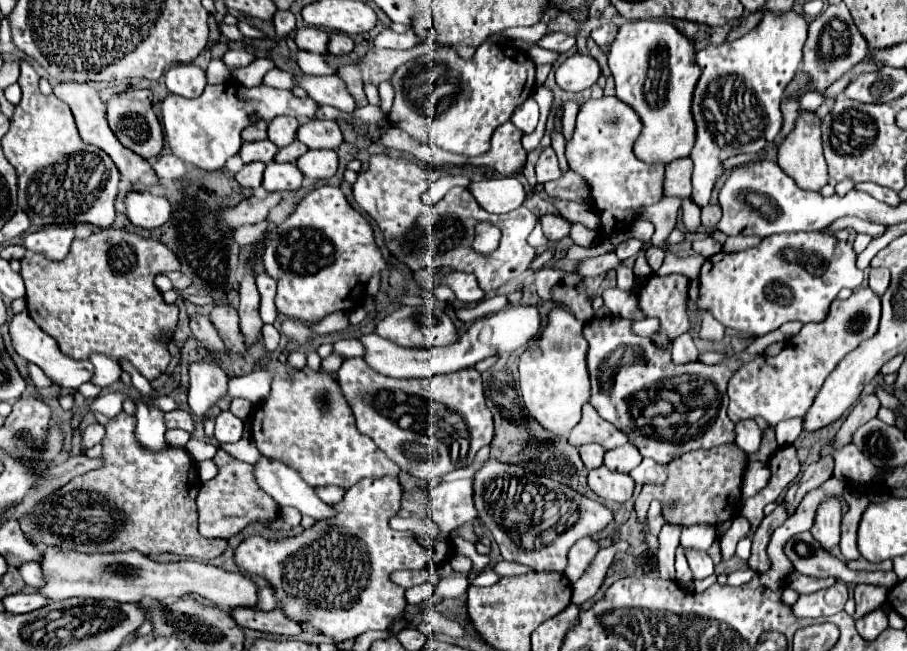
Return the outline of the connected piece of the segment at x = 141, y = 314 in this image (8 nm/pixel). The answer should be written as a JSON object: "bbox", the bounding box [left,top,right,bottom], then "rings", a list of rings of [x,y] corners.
{"bbox":[21,229,179,381],"rings":[[[101,229],[87,239],[75,239],[71,243],[67,259],[59,263],[47,263],[43,255],[25,255],[21,261],[21,277],[27,287],[27,311],[37,321],[37,325],[51,335],[65,355],[73,359],[87,359],[91,351],[111,355],[115,359],[129,359],[137,371],[153,381],[169,365],[167,339],[159,339],[163,331],[173,331],[177,325],[175,305],[167,305],[153,285],[157,273],[179,271],[179,261],[175,253],[157,239],[145,239],[137,233],[125,229]]]}

